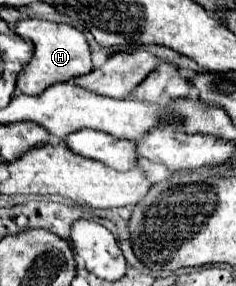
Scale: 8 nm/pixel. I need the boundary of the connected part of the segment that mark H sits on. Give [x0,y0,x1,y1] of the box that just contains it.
[16,18,92,94]

